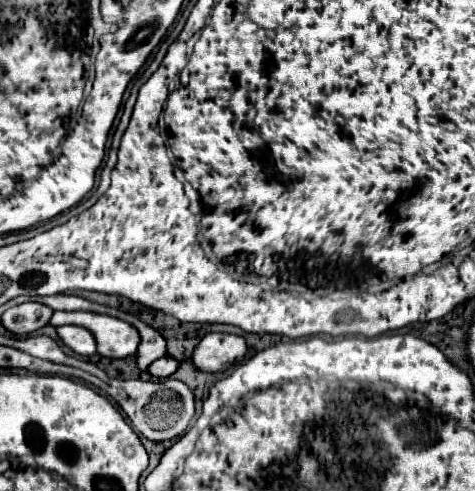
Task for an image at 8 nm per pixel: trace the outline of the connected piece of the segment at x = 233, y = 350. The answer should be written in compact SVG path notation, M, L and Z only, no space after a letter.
M209 333L201 339L191 359L199 371L227 371L237 365L247 353L247 343L241 335Z

